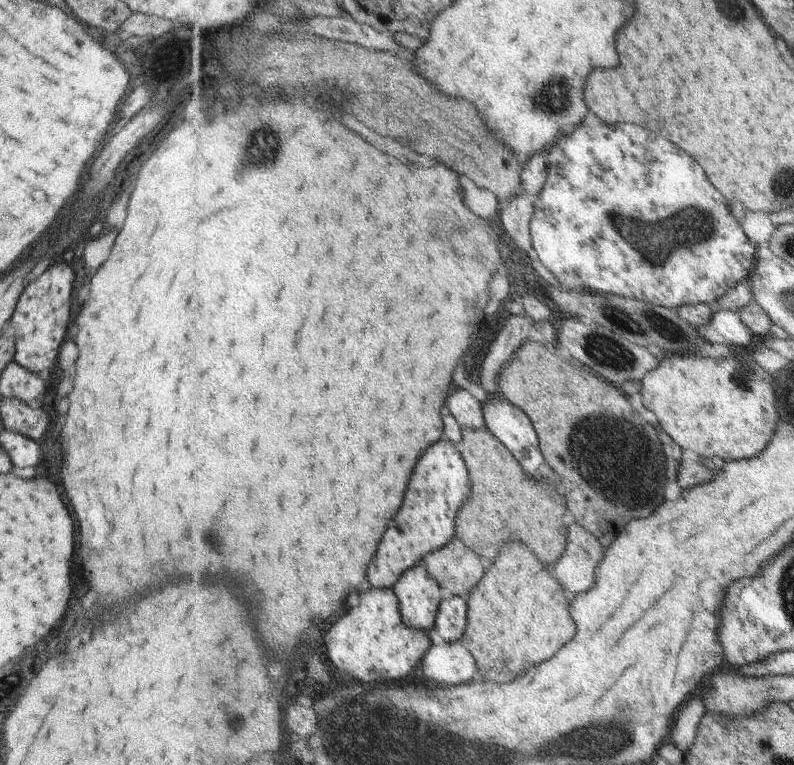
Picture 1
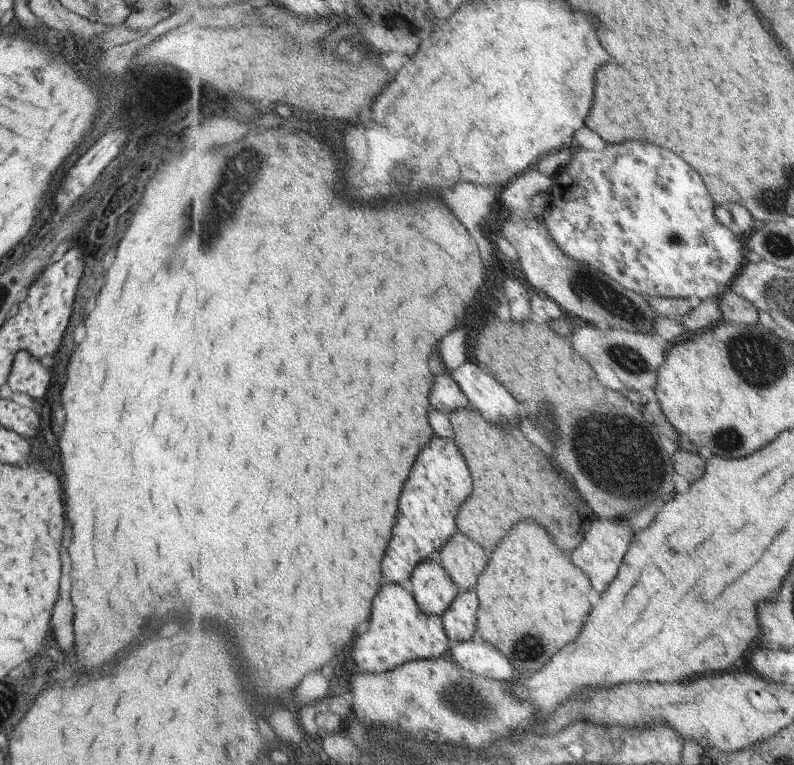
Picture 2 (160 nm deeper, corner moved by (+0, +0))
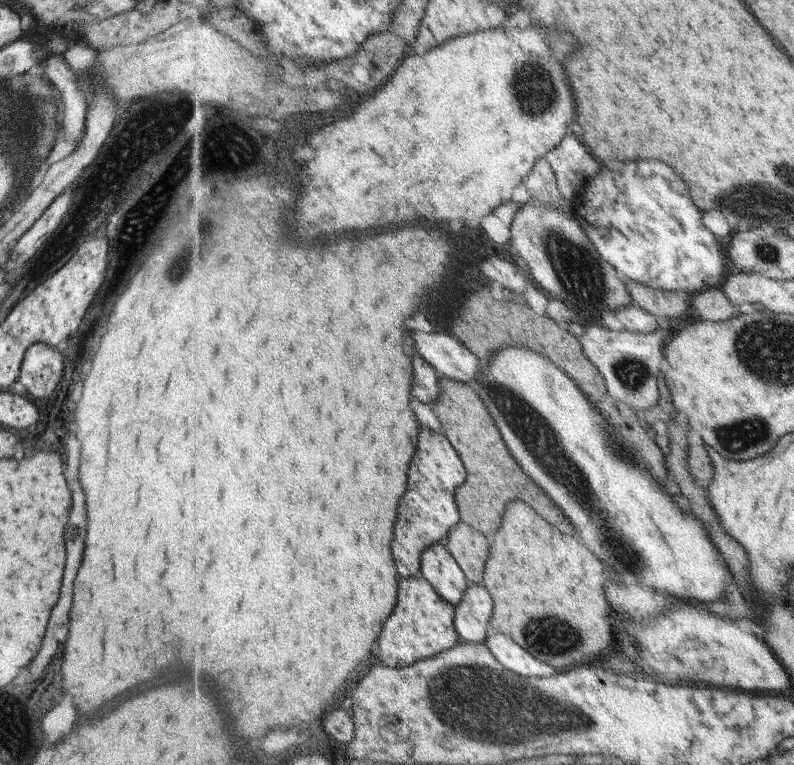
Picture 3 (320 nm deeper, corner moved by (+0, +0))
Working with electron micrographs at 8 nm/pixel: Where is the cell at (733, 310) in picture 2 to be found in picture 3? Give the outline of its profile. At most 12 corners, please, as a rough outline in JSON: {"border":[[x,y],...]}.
{"border":[[721,287],[693,294],[691,305],[701,319],[728,321],[739,306]]}

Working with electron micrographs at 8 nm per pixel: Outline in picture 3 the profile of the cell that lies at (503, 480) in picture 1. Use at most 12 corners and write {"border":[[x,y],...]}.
{"border":[[441,377],[432,409],[467,469],[469,526],[495,532],[505,502],[535,508],[522,469],[478,392]]}

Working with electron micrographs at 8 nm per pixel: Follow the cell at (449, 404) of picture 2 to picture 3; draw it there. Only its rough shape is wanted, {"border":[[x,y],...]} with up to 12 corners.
{"border":[[417,350],[415,396],[433,405],[441,392],[441,376]]}

